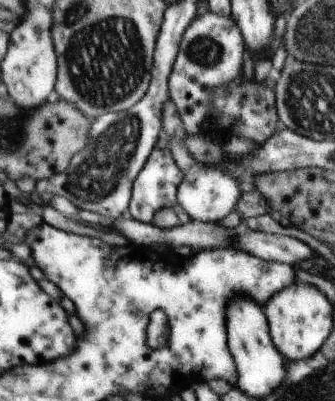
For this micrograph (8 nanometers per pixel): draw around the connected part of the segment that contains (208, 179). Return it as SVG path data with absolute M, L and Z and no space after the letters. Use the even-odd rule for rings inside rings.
M195 165L186 169L181 185L177 189L178 210L183 209L190 220L200 222L221 221L225 215L234 209L240 191L237 188L238 181L222 168L203 165Z

